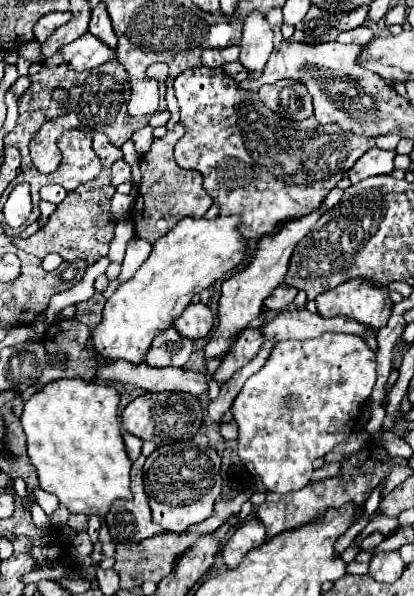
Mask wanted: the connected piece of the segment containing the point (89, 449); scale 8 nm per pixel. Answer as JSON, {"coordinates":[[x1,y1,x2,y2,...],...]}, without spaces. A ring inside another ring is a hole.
{"coordinates":[[60,380,50,382,44,390,36,392,26,404,22,412,22,428,28,442,28,456,32,464,38,468,40,488,48,494,58,496,60,504,64,504,72,514,94,514,104,518,114,500,130,500,130,458,124,448,120,420,118,420,118,404,120,396,112,386,102,386,96,382,80,382,78,380]]}

